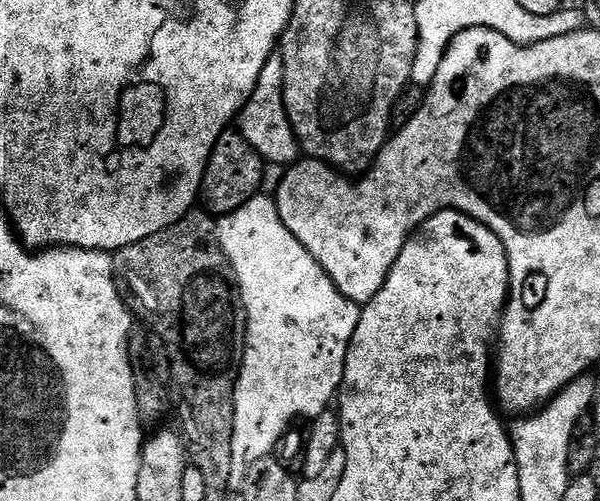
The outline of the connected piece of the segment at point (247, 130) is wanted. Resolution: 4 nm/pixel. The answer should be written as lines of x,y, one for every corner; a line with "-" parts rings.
272,55
248,99
236,118
239,133
258,153
266,163
280,164
288,167
300,155
300,145
290,126
290,119
286,116
286,101
282,97
282,84
284,83
284,67
281,56

